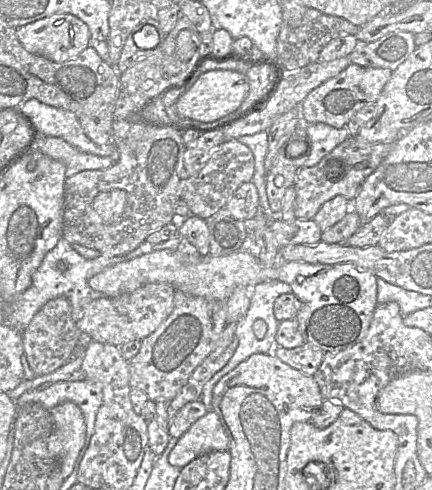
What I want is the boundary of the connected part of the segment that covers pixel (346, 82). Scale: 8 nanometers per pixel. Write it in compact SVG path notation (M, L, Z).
M351 63L306 96L301 104L303 121L306 124L322 122L342 128L361 108L376 102L392 72L387 68L370 68Z

